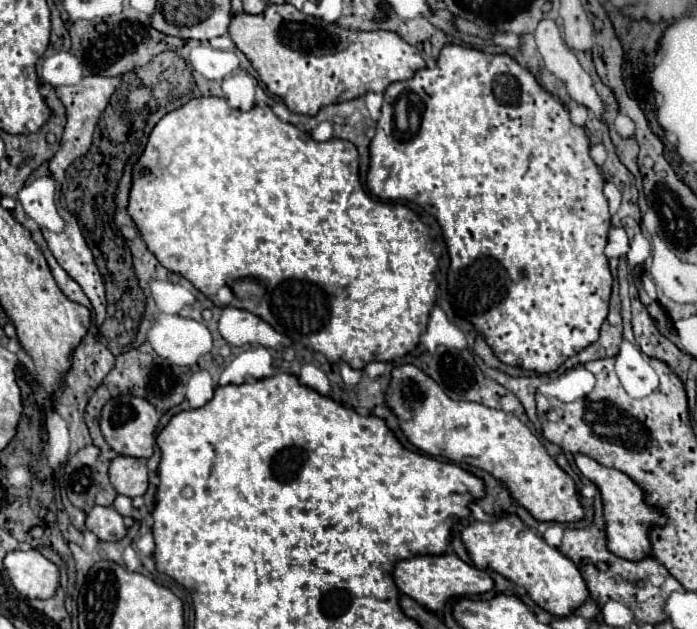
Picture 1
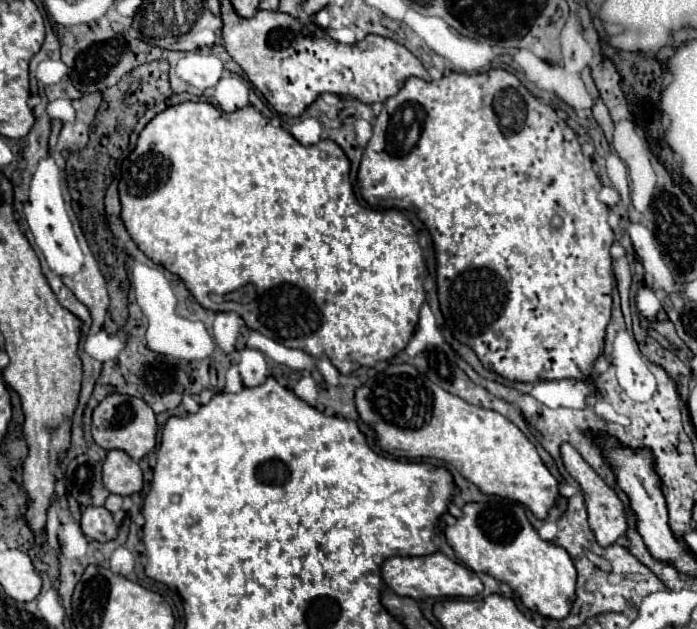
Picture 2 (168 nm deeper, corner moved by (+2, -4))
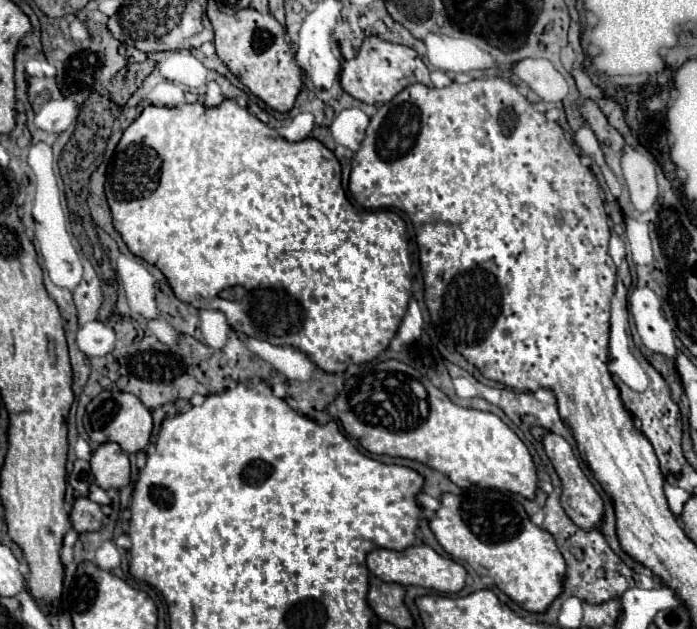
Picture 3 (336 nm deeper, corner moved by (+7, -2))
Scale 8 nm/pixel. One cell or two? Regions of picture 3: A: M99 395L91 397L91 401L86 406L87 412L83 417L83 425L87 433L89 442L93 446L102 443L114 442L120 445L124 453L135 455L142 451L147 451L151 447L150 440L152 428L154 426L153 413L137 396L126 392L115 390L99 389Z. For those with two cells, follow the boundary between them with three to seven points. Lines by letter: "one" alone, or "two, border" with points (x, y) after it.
A: one

